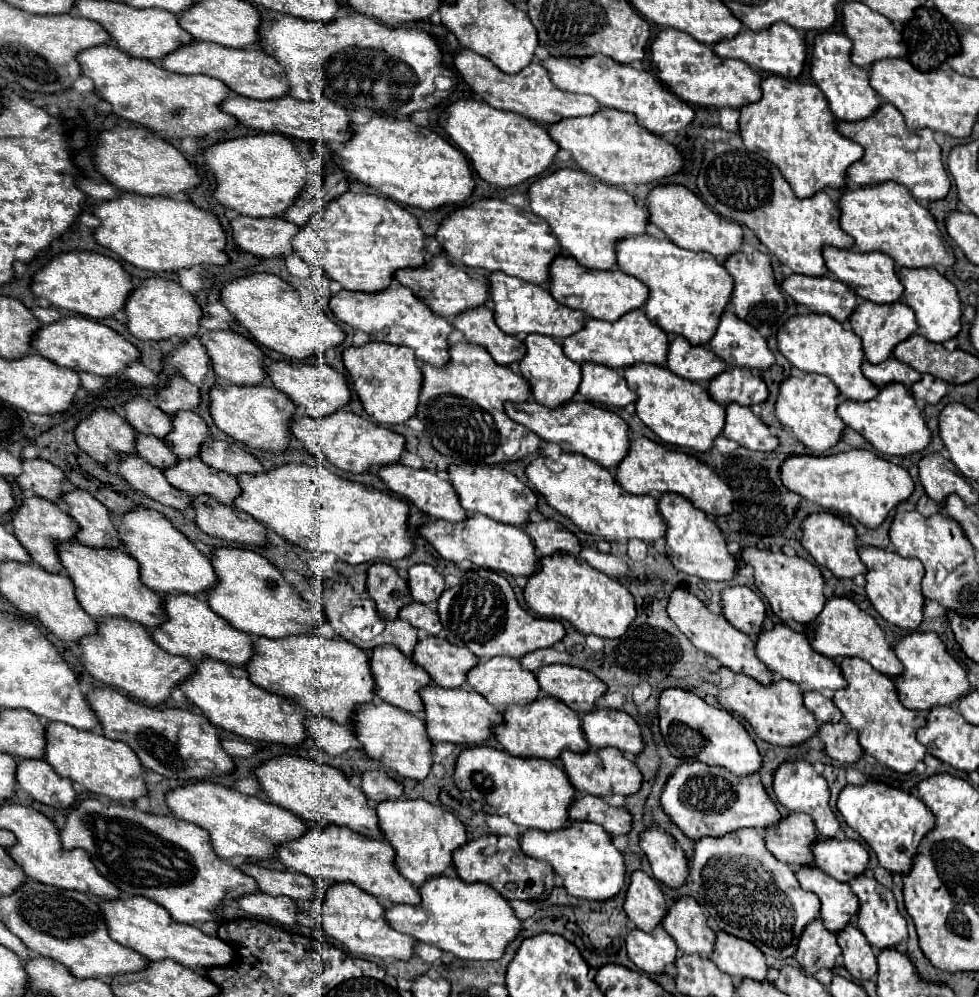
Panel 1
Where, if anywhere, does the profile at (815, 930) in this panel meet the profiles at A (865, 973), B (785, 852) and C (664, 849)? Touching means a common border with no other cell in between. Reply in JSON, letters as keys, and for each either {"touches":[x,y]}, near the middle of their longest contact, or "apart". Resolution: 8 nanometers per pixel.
{"A":{"touches":[838,944]},"B":"apart","C":"apart"}

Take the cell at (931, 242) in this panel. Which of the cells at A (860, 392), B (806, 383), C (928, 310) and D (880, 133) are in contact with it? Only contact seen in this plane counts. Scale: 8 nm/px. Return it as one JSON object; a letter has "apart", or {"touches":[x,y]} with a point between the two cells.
{"A":"apart","B":"apart","C":{"touches":[915,267]},"D":{"touches":[900,185]}}

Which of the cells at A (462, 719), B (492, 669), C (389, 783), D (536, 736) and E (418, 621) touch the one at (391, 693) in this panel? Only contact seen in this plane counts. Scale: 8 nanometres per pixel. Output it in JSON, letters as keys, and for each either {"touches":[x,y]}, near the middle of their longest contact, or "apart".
{"A":{"touches":[421,697]},"B":"apart","C":"apart","D":"apart","E":"apart"}

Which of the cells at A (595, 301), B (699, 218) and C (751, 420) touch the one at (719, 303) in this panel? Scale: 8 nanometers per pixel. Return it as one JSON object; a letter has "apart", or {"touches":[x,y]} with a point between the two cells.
{"A":{"touches":[640,281]},"B":{"touches":[695,251]},"C":"apart"}

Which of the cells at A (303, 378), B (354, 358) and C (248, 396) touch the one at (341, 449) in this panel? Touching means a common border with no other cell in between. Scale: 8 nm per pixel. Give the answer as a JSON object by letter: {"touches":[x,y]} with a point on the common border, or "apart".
{"A":{"touches":[321,417]},"B":{"touches":[378,422]},"C":{"touches":[291,424]}}

